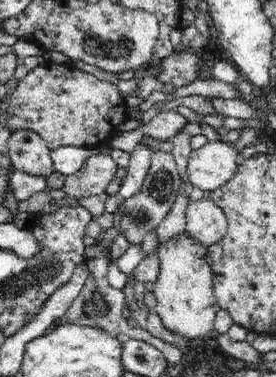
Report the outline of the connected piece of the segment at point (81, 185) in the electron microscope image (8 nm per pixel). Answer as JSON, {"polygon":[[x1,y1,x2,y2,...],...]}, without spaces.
{"polygon":[[93,150,92,154,85,158,80,170,67,175,62,190,72,198,91,194,102,196,117,170,117,162,114,162,110,155]]}

